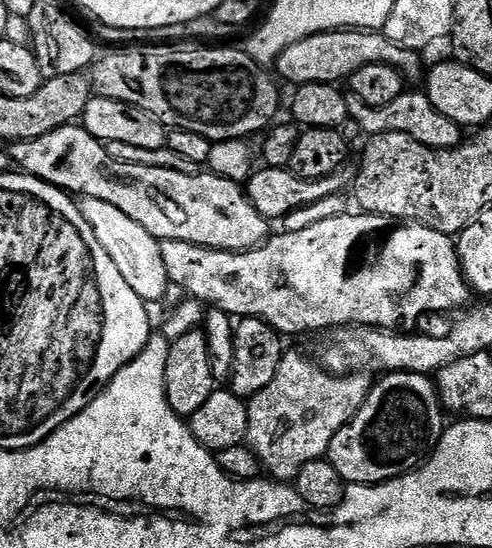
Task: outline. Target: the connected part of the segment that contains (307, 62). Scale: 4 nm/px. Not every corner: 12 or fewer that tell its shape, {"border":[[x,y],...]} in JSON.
{"border":[[323,31],[280,54],[274,71],[296,87],[343,84],[366,65],[412,81],[421,52],[380,31]]}

